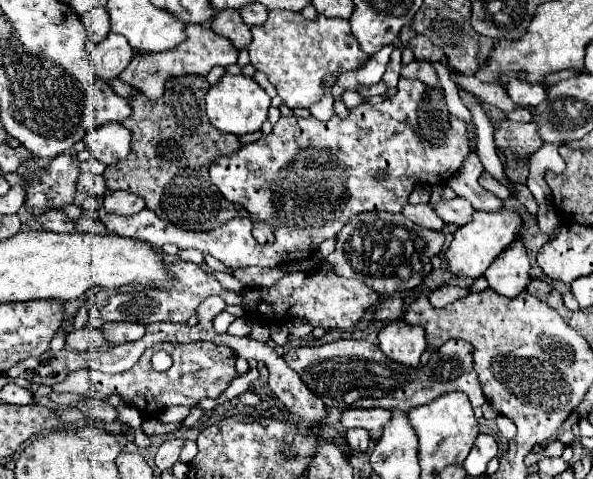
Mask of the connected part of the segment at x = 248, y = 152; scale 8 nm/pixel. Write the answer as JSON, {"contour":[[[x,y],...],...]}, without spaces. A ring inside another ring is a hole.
{"contour":[[[399,78],[397,94],[391,98],[385,98],[377,106],[373,104],[361,104],[357,108],[351,108],[351,114],[347,120],[339,120],[333,116],[329,122],[319,122],[313,116],[311,118],[279,118],[279,122],[273,126],[273,132],[269,136],[263,136],[261,140],[241,146],[239,152],[217,158],[209,172],[221,176],[221,194],[235,204],[241,204],[249,210],[251,218],[233,218],[227,224],[223,224],[217,230],[211,232],[189,232],[173,226],[171,222],[159,220],[155,212],[141,210],[133,216],[115,216],[107,214],[101,218],[107,232],[117,236],[129,236],[139,238],[145,242],[151,242],[153,246],[165,246],[165,244],[177,244],[179,248],[197,248],[203,254],[211,254],[217,260],[221,260],[227,266],[233,268],[247,268],[247,266],[259,266],[259,268],[275,268],[281,264],[289,264],[305,260],[315,254],[317,246],[327,240],[335,238],[339,230],[347,224],[347,220],[353,214],[377,210],[377,212],[393,212],[399,214],[403,206],[409,200],[409,194],[417,184],[441,184],[447,182],[463,164],[465,156],[469,154],[469,138],[467,128],[463,120],[457,120],[451,116],[453,130],[447,134],[445,142],[429,144],[423,136],[419,136],[419,124],[417,124],[417,104],[425,92],[423,82]],[[379,168],[391,168],[391,178],[385,182],[375,180],[375,172]],[[253,220],[269,220],[269,224],[275,230],[275,244],[273,246],[259,246],[251,234]]]}

